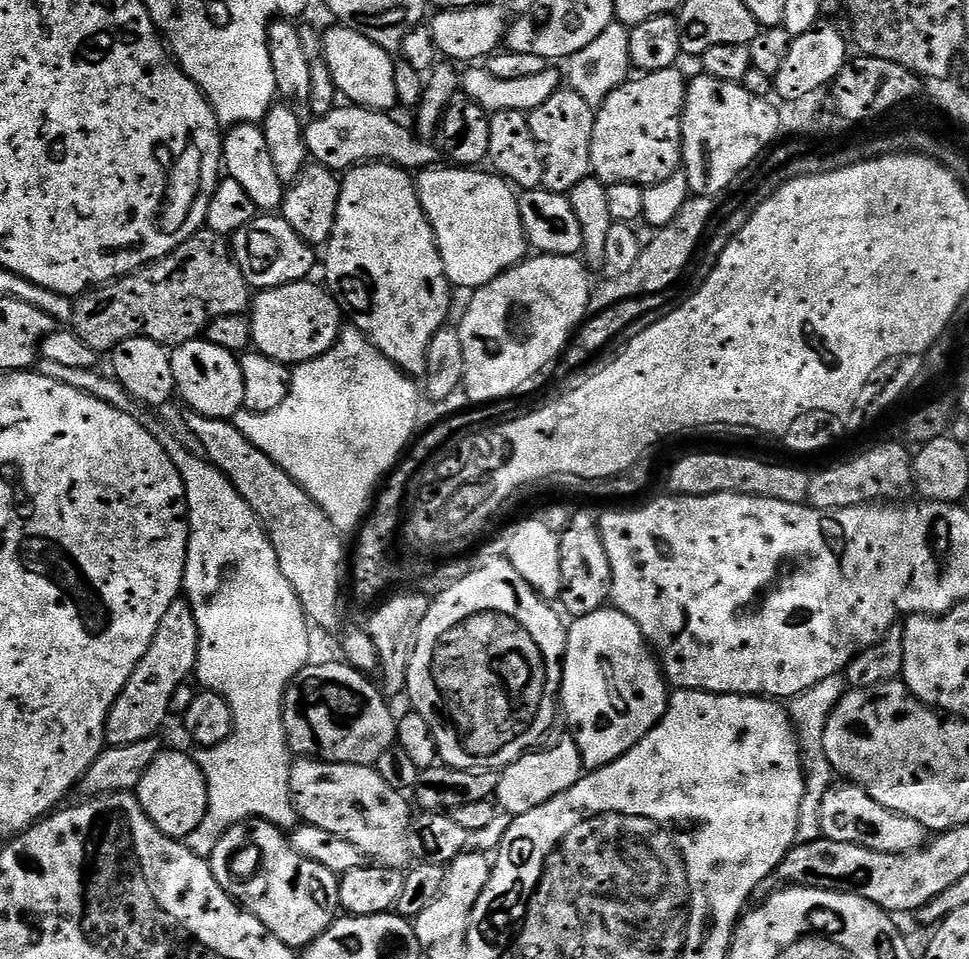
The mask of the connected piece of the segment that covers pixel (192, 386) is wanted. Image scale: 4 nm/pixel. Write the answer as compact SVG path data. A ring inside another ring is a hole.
M207 338L175 345L170 352L176 392L197 417L231 421L244 408L244 383L240 361L233 353L214 346Z

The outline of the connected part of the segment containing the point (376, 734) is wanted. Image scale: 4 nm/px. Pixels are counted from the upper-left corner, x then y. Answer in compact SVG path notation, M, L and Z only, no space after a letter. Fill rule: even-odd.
M332 660L329 664L309 663L291 682L284 694L284 734L293 753L304 758L328 760L331 764L375 765L386 750L393 747L396 738L397 717L388 709L389 701L379 687L371 684L369 677L347 662Z

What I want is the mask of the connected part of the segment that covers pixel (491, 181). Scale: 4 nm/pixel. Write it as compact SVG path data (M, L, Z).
M468 166L444 167L423 169L415 177L416 193L420 195L420 205L436 236L449 285L475 290L529 255L530 245L522 226L520 202L513 185L502 176Z

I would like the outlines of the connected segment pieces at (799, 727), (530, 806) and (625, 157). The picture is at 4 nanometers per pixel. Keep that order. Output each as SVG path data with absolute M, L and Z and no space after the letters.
M836 673L830 678L824 678L817 686L804 691L802 695L793 697L788 706L788 713L793 725L799 734L802 758L805 762L804 796L802 810L799 812L799 834L797 841L816 841L823 837L821 826L822 799L826 796L826 790L831 788L834 782L834 771L823 748L823 737L829 718L848 690L847 679Z
M567 738L561 744L556 744L553 748L548 748L545 752L541 750L529 750L524 755L519 756L512 764L500 772L500 781L494 800L501 809L509 812L509 817L515 818L550 802L558 794L568 792L570 786L574 786L580 781L582 775L582 765L580 763L580 751L576 745L575 739Z
M673 66L645 72L625 80L595 109L596 121L590 146L592 172L606 186L630 182L657 184L682 168L682 126L684 99L688 93L686 76Z

